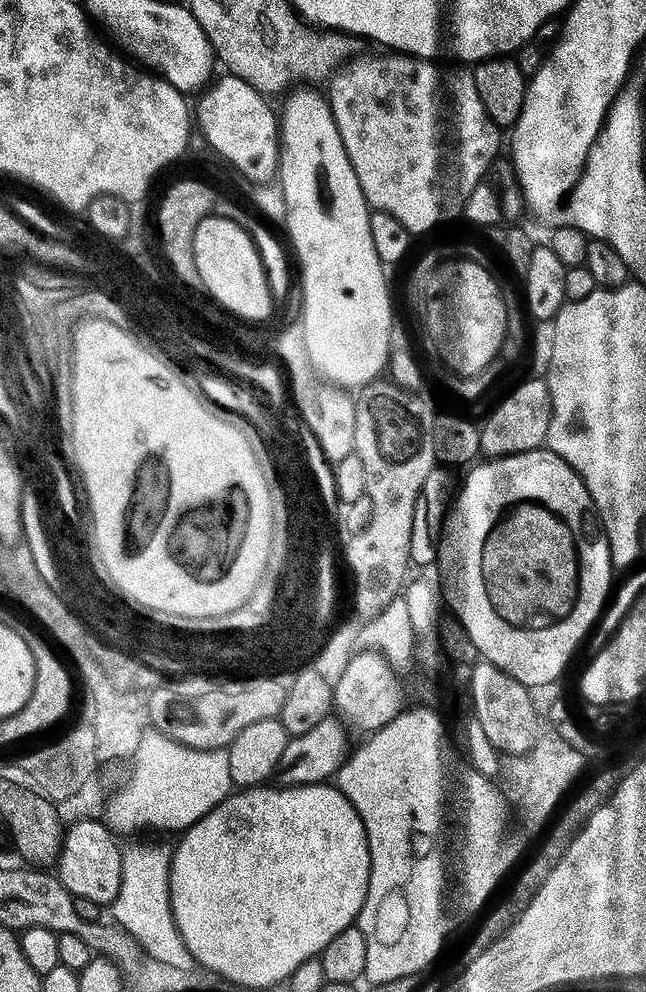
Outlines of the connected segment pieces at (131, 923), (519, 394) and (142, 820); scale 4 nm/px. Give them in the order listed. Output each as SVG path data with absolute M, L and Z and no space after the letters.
M134 842L128 848L126 846L123 849L122 883L110 912L114 914L113 921L131 935L149 959L193 973L198 966L196 959L186 948L173 918L169 896L171 861L169 845Z
M547 379L524 380L492 413L480 428L480 450L485 457L513 456L541 447L547 441L552 417L552 399Z
M157 730L145 731L136 751L130 757L130 763L132 773L128 776L128 785L118 789L112 797L109 795L106 800L106 823L116 834L140 832L143 828L153 828L156 832L183 833L185 828L198 822L210 810L214 810L214 806L224 801L234 788L230 778L230 758L225 749L191 748Z

